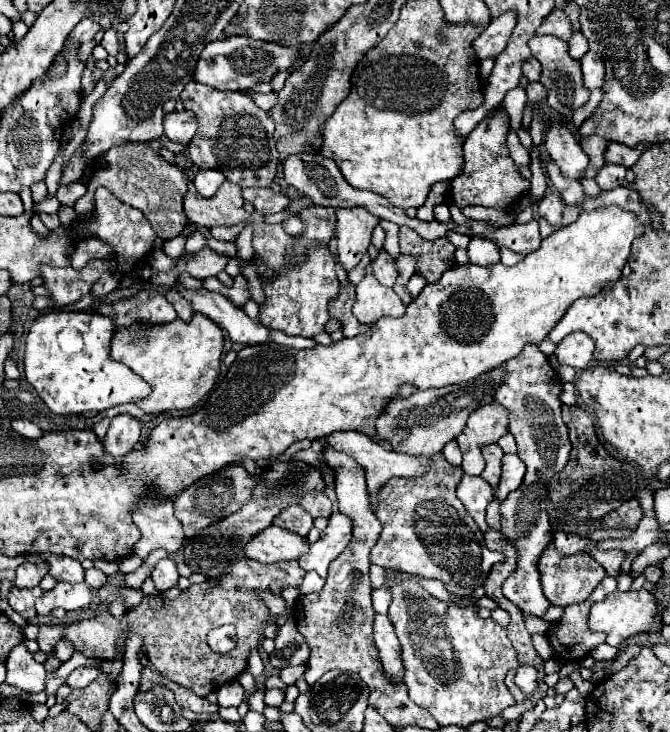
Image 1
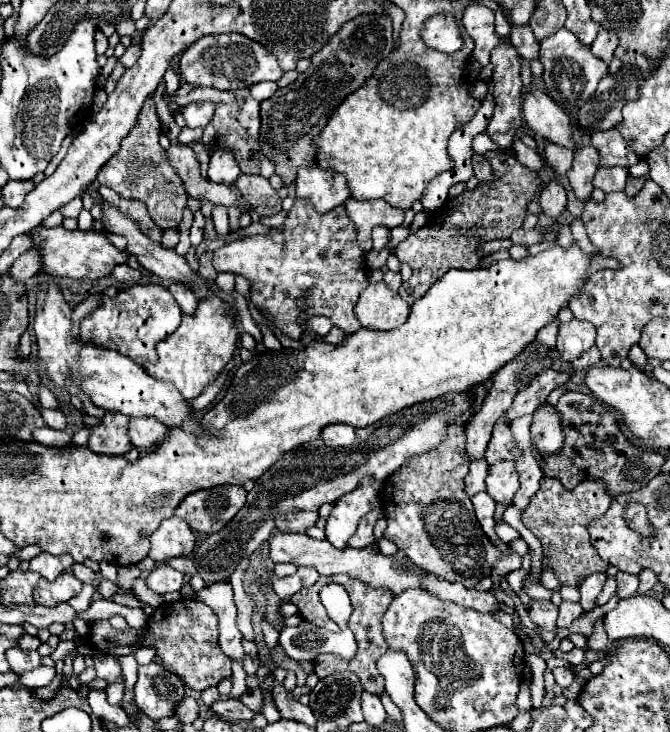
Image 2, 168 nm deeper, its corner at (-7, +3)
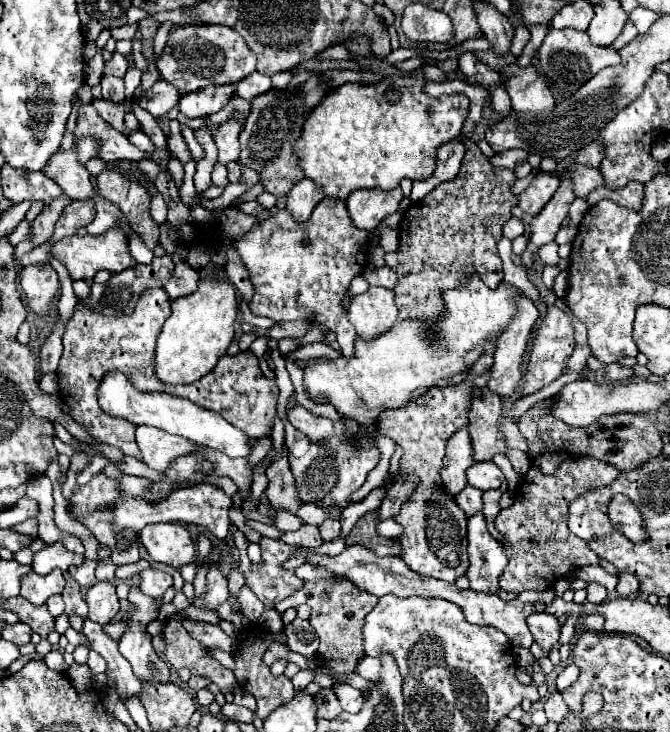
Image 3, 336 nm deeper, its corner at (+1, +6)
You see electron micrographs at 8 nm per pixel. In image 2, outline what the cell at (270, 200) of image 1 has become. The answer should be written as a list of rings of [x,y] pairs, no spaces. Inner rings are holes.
[[[240,175],[236,179],[236,187],[242,191],[244,199],[252,205],[258,215],[274,215],[282,209],[282,199],[278,191],[272,189],[268,179],[254,177],[254,175]]]

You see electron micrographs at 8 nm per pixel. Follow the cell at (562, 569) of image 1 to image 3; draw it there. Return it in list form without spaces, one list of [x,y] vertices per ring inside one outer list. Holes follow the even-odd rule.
[[[592,456],[564,460],[554,474],[544,474],[536,464],[532,464],[518,484],[514,504],[508,510],[500,510],[494,520],[498,532],[506,538],[502,548],[508,552],[508,566],[500,574],[500,588],[506,592],[546,590],[552,588],[560,576],[588,564],[598,564],[598,556],[588,548],[588,544],[568,530],[568,504],[596,486],[610,484],[618,474],[620,472],[616,472],[612,464],[604,464]]]

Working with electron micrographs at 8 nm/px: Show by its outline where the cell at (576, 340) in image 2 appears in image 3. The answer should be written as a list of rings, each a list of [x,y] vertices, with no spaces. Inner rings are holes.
[[[548,306],[546,316],[536,330],[534,346],[532,346],[530,358],[526,362],[526,372],[522,378],[522,396],[534,394],[534,392],[542,390],[544,386],[548,386],[550,382],[554,382],[556,378],[560,378],[564,374],[564,368],[568,364],[572,350],[574,350],[574,328],[570,324],[570,318],[560,308]]]

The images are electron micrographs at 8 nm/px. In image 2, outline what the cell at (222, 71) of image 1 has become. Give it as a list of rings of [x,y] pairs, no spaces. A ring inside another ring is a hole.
[[[222,33],[222,35],[204,35],[194,45],[188,47],[188,51],[180,59],[182,75],[186,83],[214,87],[214,89],[240,89],[240,87],[252,87],[260,81],[278,81],[284,71],[280,71],[280,63],[276,63],[276,57],[264,49],[260,43],[240,35],[240,33]]]

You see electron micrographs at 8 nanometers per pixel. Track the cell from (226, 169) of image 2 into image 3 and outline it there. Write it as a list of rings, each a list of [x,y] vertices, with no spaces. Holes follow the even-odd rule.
[[[228,120],[216,130],[214,142],[218,146],[218,162],[220,164],[226,166],[228,162],[238,158],[238,154],[240,154],[238,136],[240,136],[240,132],[242,132],[242,124],[236,120]]]

